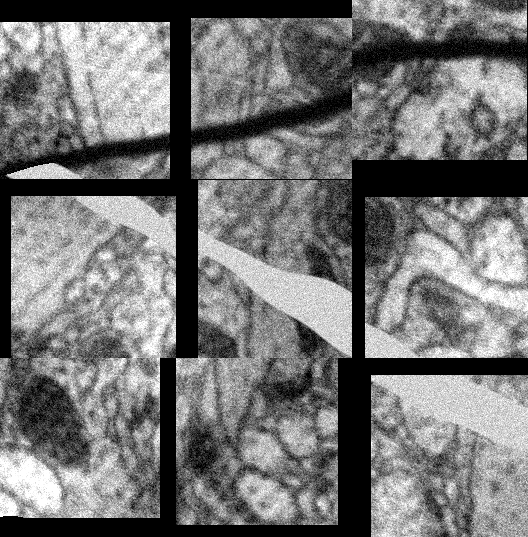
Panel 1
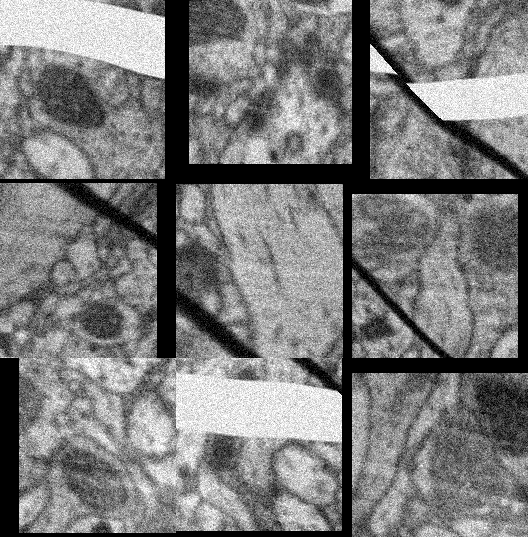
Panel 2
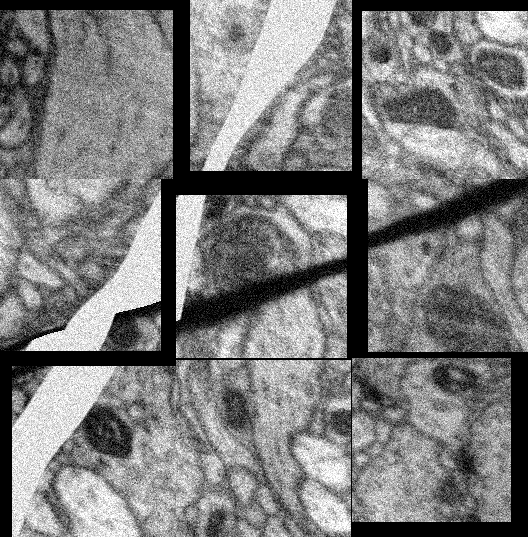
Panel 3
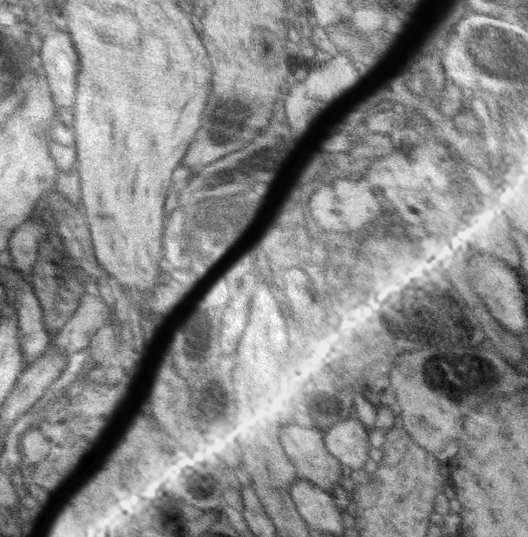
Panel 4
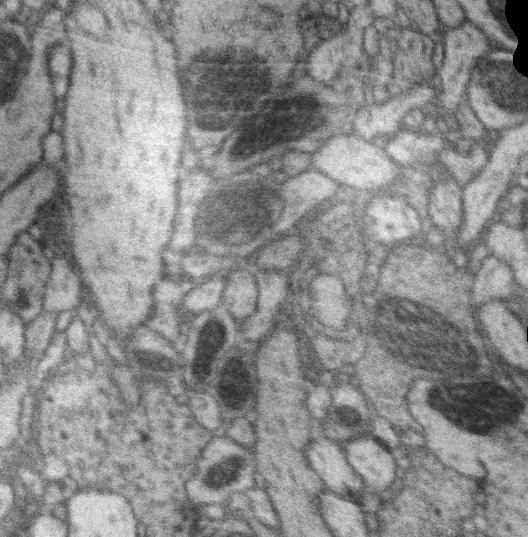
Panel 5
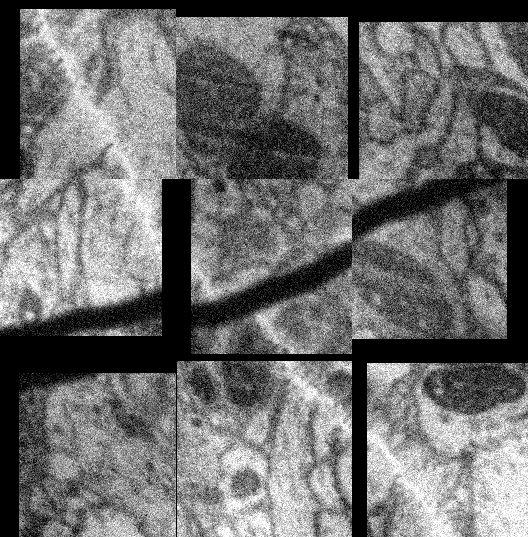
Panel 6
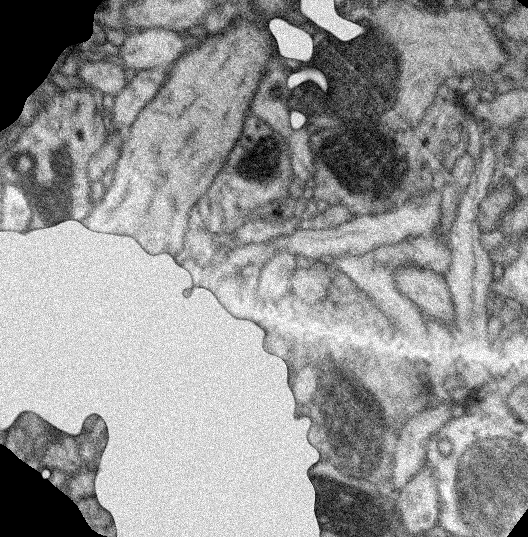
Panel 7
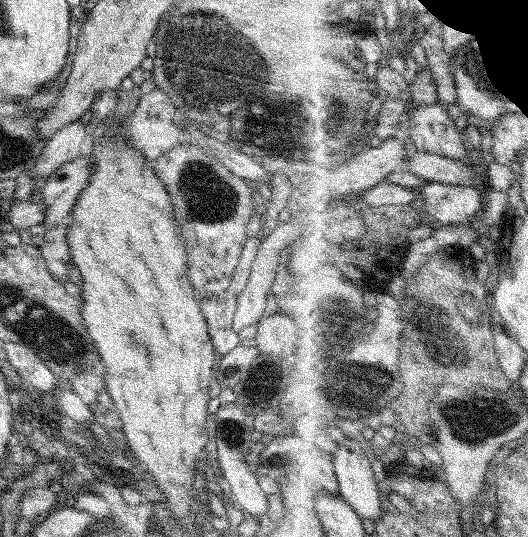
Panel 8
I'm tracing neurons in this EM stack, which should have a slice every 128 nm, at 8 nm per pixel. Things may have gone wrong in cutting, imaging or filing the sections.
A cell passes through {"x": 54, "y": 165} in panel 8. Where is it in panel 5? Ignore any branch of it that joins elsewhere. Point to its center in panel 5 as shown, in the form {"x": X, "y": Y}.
{"x": 19, "y": 209}

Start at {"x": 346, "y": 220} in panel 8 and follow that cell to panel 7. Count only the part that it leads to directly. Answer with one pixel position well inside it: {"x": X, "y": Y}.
{"x": 312, "y": 286}

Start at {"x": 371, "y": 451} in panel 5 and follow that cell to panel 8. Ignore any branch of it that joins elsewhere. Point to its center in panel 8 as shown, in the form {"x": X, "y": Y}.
{"x": 357, "y": 487}

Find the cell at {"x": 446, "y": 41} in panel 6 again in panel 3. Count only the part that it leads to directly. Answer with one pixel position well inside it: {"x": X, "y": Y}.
{"x": 464, "y": 29}

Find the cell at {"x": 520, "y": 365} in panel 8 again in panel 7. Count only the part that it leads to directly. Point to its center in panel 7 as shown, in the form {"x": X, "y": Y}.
{"x": 409, "y": 461}

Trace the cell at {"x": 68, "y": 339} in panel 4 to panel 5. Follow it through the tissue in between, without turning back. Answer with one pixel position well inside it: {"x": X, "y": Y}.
{"x": 63, "y": 293}

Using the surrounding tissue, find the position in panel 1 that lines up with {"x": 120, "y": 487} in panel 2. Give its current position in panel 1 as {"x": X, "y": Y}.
{"x": 476, "y": 320}

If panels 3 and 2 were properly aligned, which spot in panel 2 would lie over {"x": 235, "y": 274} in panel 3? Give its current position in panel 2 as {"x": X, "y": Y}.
{"x": 366, "y": 241}

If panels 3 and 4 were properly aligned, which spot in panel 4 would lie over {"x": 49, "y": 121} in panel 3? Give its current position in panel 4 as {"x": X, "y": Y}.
{"x": 86, "y": 139}

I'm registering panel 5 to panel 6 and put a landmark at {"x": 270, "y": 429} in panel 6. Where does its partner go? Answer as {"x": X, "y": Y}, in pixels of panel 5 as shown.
{"x": 264, "y": 419}

